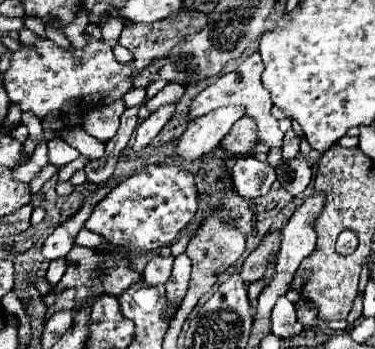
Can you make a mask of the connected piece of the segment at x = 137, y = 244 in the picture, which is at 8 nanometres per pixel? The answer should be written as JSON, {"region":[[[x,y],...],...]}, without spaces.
{"region":[[[146,165],[140,173],[128,177],[124,183],[114,187],[92,211],[86,221],[86,229],[100,233],[106,241],[120,245],[124,251],[118,257],[136,257],[148,251],[154,251],[162,245],[168,245],[176,239],[176,235],[186,227],[186,223],[194,217],[198,209],[196,203],[196,183],[192,173],[182,169],[180,165]]]}

